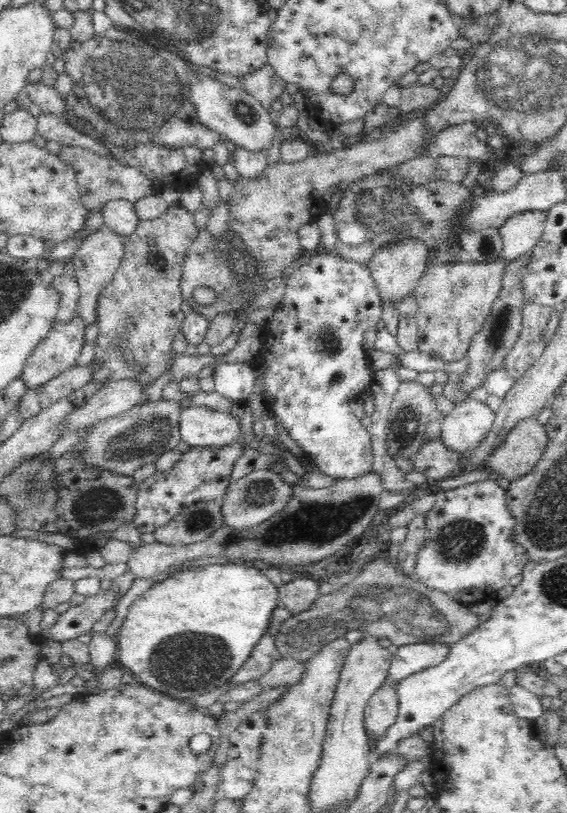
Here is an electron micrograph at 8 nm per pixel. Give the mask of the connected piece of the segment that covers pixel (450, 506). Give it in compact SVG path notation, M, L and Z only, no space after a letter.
M495 480L472 482L447 491L435 490L435 501L426 520L429 530L419 552L410 560L410 566L418 581L448 594L456 601L470 604L484 600L522 573L529 562L527 551L517 542L517 520L508 507L507 490Z

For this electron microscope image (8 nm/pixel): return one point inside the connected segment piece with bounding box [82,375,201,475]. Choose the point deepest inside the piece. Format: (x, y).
(124, 443)

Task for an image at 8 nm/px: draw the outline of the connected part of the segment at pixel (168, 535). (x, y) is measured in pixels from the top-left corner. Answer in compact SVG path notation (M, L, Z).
M198 499L158 527L154 535L165 544L192 544L224 525L220 499Z

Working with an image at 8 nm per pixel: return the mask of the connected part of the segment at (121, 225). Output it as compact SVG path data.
M114 198L102 207L104 222L112 225L116 231L127 235L136 230L140 217L135 202L126 198Z

